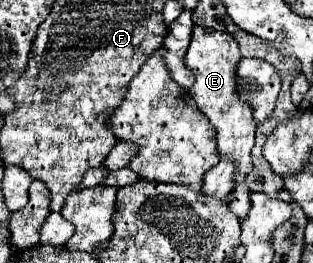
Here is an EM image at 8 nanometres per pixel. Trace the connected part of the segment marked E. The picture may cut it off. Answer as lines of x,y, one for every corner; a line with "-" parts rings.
194,27
192,41
188,47
188,53
184,57
186,67
194,73
194,85
190,89
192,99
196,101
198,109
208,117
208,121
216,129
216,143
218,143
218,155
222,159
230,159
236,165
234,173
234,191
230,193
228,207
230,211
242,219
246,219
250,211
250,189
246,187
244,179
250,173
250,149
254,147
254,121
252,121
252,107
238,99
236,93
236,63
242,59
240,47
236,39
230,33
206,29
206,27

